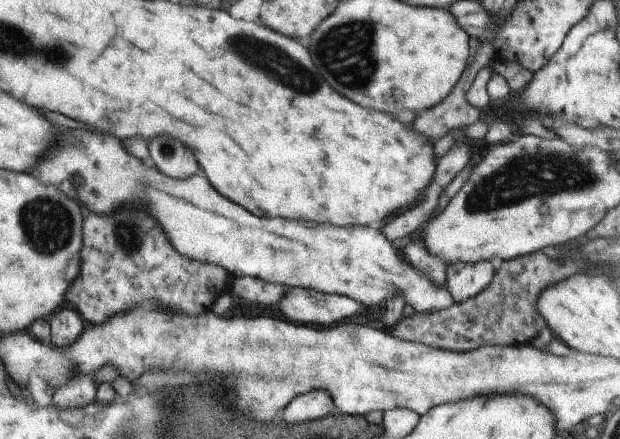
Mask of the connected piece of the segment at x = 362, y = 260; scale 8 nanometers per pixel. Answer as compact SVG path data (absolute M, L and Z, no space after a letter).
M73 131L69 137L61 139L61 145L55 151L51 151L43 159L43 165L39 163L31 175L43 179L45 183L57 185L69 197L79 199L83 205L89 207L91 215L111 215L113 209L125 207L125 203L143 203L149 209L149 215L153 215L153 219L161 225L161 231L165 231L169 243L180 251L185 259L217 265L230 274L251 275L273 283L285 283L291 287L339 293L355 301L361 301L367 307L379 307L399 293L403 295L405 304L411 305L419 314L430 315L455 303L446 287L435 285L428 275L415 269L410 261L405 261L399 251L400 245L391 243L377 229L365 229L359 225L335 227L321 223L297 223L287 219L259 219L243 207L229 203L229 199L221 197L205 179L205 175L193 175L185 181L161 175L161 171L149 169L139 159L125 153L119 141L111 135Z

